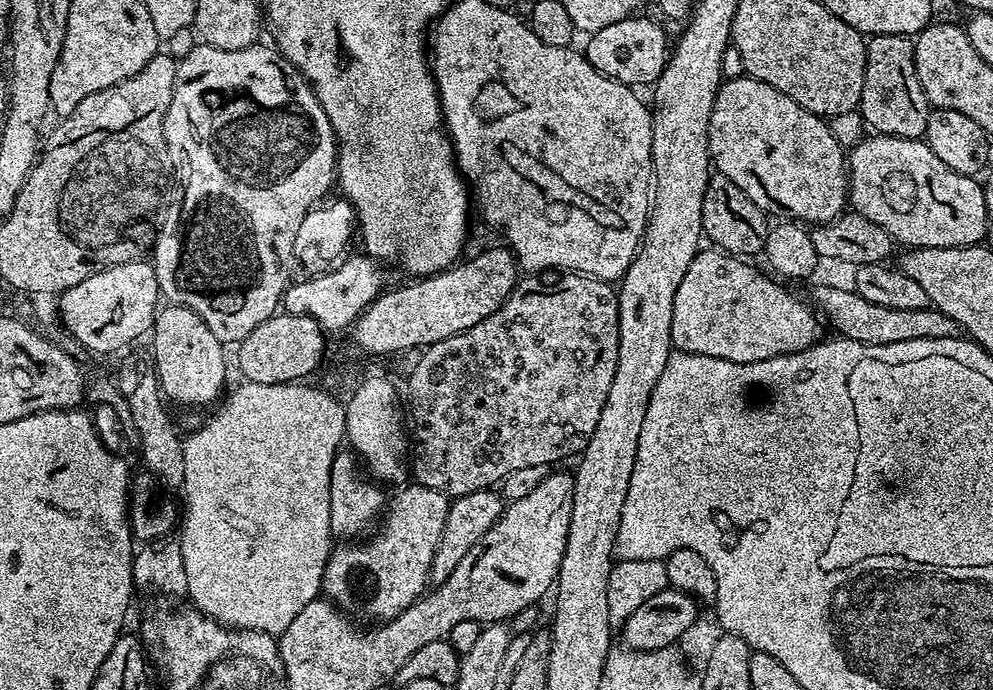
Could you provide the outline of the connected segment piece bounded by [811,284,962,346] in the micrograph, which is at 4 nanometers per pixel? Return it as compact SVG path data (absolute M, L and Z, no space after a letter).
M832 284L818 285L812 292L812 300L811 303L818 309L819 315L823 317L826 324L828 319L829 326L837 328L840 331L837 333L843 339L862 342L870 346L890 346L890 342L914 342L914 338L950 338L960 336L962 332L959 324L955 324L949 316L942 314L934 306L922 310L890 310L890 306L874 306L874 302L866 302L866 298L859 296L856 291L848 289L847 292L846 289L835 288Z

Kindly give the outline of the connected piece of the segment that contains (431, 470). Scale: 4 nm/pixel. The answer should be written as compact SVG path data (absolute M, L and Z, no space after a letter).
M564 274L561 277L557 284L543 284L540 281L543 279L540 278L521 279L506 298L506 302L502 302L502 306L498 306L498 310L494 310L490 318L482 318L478 326L470 326L470 330L462 330L423 349L418 364L407 373L406 412L410 417L410 472L415 483L430 486L430 490L438 490L449 498L455 498L483 488L491 489L503 482L506 474L514 470L543 464L556 466L559 465L556 464L559 460L564 460L567 456L576 458L583 452L594 434L594 426L598 426L602 406L606 406L606 394L610 394L614 370L618 370L618 292L609 281L597 280L594 276Z

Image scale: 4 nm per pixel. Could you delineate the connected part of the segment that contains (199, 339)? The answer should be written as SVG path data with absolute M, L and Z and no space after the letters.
M179 306L161 307L150 329L151 336L150 360L156 369L156 377L160 380L161 393L171 403L173 400L176 404L208 404L211 400L221 399L225 391L226 348L218 338L214 338L214 334L210 334L210 326L206 326L206 322L202 322L194 310Z

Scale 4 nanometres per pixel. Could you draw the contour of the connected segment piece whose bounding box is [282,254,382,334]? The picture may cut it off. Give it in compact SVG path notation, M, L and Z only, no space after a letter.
M349 255L342 266L325 272L323 276L301 279L301 284L289 283L284 290L282 308L290 316L309 316L320 323L325 333L351 329L357 318L364 313L364 308L372 303L382 291L380 272L367 255Z

